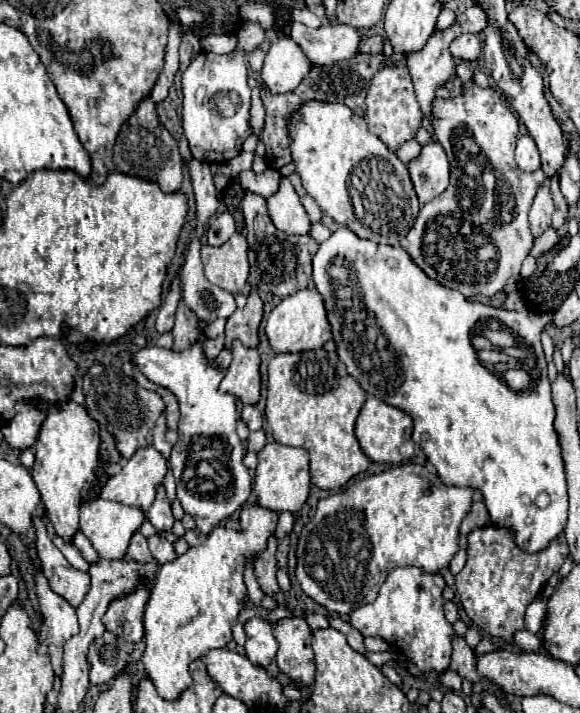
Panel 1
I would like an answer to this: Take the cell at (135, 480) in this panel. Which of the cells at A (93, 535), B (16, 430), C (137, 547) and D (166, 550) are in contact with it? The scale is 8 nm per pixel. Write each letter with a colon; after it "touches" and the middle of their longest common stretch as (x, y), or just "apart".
A: touches (124, 503)
B: apart
C: apart
D: apart

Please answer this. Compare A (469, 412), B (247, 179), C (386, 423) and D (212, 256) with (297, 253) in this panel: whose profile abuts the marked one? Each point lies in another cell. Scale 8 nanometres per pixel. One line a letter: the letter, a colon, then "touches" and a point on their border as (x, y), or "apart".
A: touches (312, 266)
B: touches (256, 193)
C: apart
D: touches (248, 262)

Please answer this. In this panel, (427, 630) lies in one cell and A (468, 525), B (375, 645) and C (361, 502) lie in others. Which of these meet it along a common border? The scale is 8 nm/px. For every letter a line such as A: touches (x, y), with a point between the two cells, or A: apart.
A: apart
B: touches (379, 637)
C: touches (385, 580)

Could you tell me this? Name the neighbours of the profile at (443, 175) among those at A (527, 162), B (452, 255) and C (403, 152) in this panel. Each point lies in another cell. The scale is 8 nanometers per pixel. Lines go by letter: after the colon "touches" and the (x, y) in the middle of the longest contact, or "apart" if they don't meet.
A: apart
B: touches (449, 176)
C: touches (415, 156)

